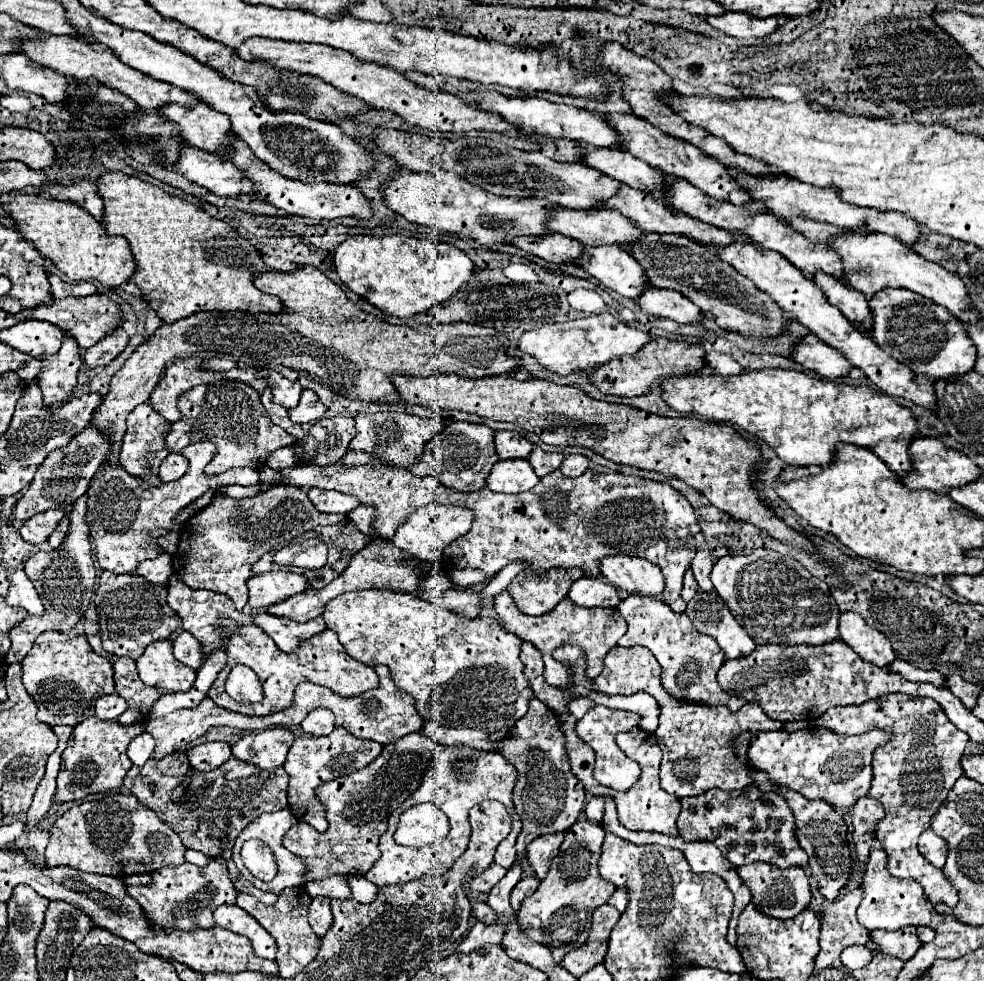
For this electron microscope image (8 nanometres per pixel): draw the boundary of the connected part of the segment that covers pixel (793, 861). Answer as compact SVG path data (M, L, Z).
M753 785L745 789L735 789L733 793L725 791L711 791L701 797L691 797L691 799L681 799L681 815L679 815L679 835L683 841L693 843L693 841L709 841L715 843L717 849L731 861L735 867L755 863L755 861L765 861L769 865L775 865L779 869L789 869L789 867L803 867L807 863L807 853L799 847L795 833L793 833L793 813L789 813L789 805L785 805L783 797L777 797L777 793L761 793L759 789L753 789Z

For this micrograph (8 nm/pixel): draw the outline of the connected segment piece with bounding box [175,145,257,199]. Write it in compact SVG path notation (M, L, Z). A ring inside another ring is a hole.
M183 145L181 161L177 161L175 169L183 173L189 181L207 187L217 197L243 197L255 199L257 189L249 177L241 169L237 169L231 161L223 161L213 153L201 153L191 145Z

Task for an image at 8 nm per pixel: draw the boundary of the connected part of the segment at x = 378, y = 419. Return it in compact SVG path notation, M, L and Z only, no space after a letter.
M383 411L383 413L357 413L357 435L349 443L351 451L365 451L379 461L387 461L395 467L409 467L417 463L423 455L425 443L435 437L443 425L439 419L423 419L423 417L413 417L407 413L393 413L393 411Z

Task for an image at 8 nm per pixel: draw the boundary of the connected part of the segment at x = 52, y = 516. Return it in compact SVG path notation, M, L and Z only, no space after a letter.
M63 511L37 513L37 515L29 517L27 521L23 521L23 525L19 527L19 533L25 541L29 541L33 545L41 545L41 543L47 541L49 533L57 527L61 517L63 517Z

